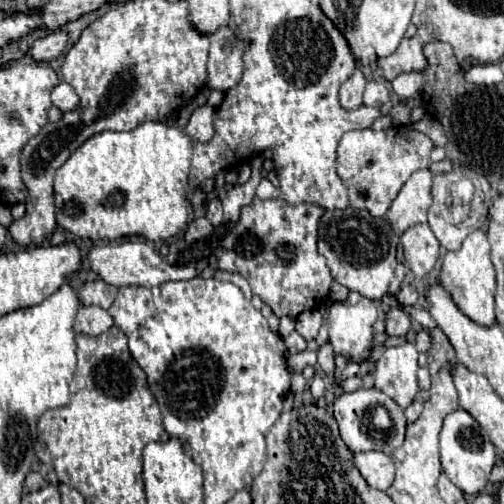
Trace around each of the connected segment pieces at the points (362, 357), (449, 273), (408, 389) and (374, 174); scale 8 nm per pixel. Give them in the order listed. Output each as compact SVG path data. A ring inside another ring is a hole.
M363 297L357 305L333 303L329 309L329 343L335 353L351 363L363 363L373 353L373 323L379 309L373 299Z
M483 231L471 233L461 249L449 251L443 259L443 267L439 273L439 285L451 295L453 303L477 325L491 327L495 325L495 269L489 257L489 241Z
M413 343L389 347L375 363L375 389L389 395L401 409L417 395L417 349Z
M407 125L389 127L385 131L347 131L337 145L335 167L349 191L349 205L355 209L367 209L373 217L383 217L405 181L415 171L429 167L431 149L431 139Z

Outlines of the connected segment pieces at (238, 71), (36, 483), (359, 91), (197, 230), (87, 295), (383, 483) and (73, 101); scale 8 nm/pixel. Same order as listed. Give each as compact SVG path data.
M221 27L213 35L209 35L209 59L207 59L207 73L209 89L227 91L235 87L243 75L243 49L245 43L237 39L229 27Z
M29 473L27 475L27 481L25 481L25 493L31 493L31 491L37 491L37 489L41 489L41 487L45 487L47 483L45 483L45 479L39 475L39 473Z
M359 69L341 85L339 89L339 101L345 109L355 109L363 103L363 89L365 89L365 77Z
M197 217L197 219L189 221L187 231L185 231L185 241L187 243L193 243L197 239L204 239L211 234L211 231L214 231L211 223L205 217Z
M97 279L97 281L81 285L77 289L77 293L79 293L79 303L81 305L99 305L103 309L109 309L111 303L115 301L117 287L107 285L103 279Z
M369 451L369 453L355 453L353 455L357 469L361 471L363 479L381 491L387 491L393 485L395 479L395 463L391 455Z
M61 81L53 93L51 93L51 101L55 107L59 107L63 113L65 111L73 111L79 107L79 95L75 93L75 89L71 85L67 85L65 81Z

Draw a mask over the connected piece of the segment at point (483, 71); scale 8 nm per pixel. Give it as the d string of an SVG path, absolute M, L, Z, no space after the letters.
M495 63L475 65L469 71L465 71L465 81L475 85L497 85L503 81L503 71Z

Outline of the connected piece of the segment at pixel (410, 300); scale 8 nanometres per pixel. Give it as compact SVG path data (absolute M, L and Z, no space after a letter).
M403 285L403 287L399 289L399 293L397 293L397 301L399 301L399 305L403 305L403 307L415 305L415 301L417 301L417 289L411 287L411 285Z

